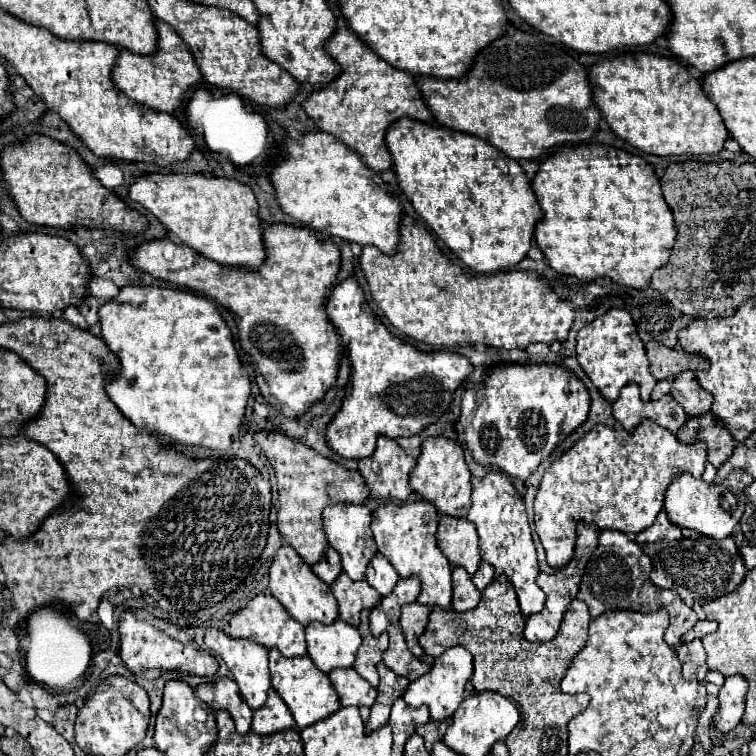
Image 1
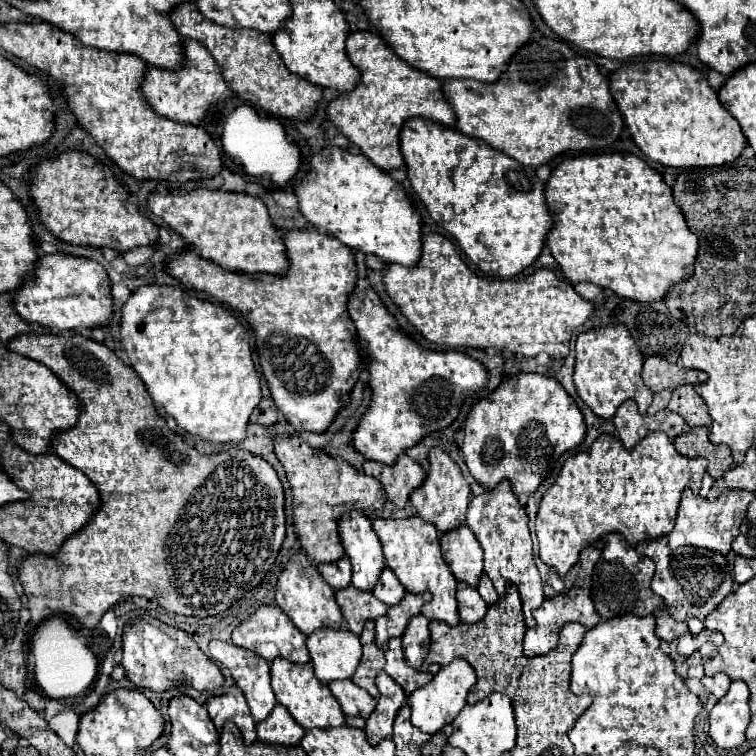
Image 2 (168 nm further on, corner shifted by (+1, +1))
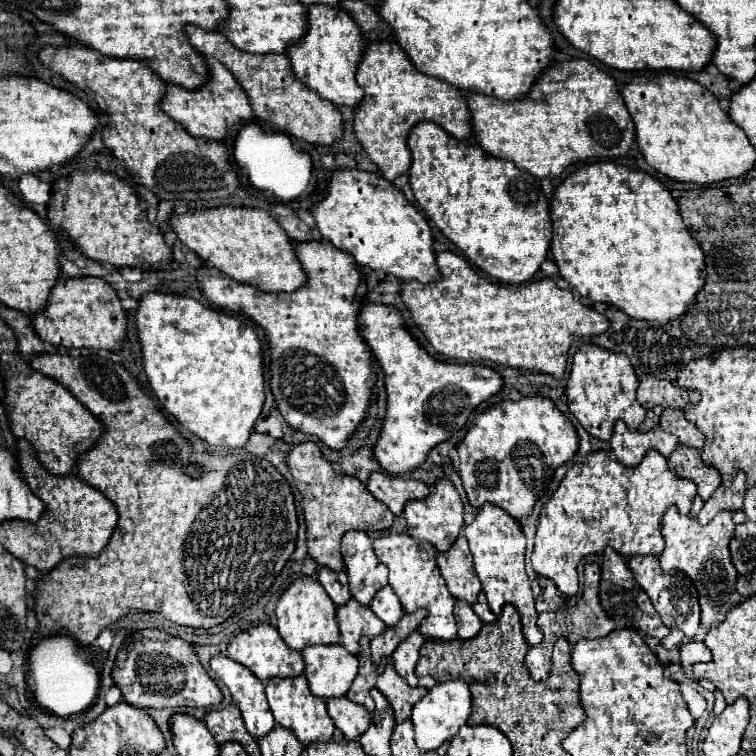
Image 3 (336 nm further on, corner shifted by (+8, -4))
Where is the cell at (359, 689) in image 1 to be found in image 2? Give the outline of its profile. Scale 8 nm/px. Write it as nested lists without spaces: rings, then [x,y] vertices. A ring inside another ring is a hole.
[[[351,678],[345,680],[333,680],[327,684],[337,702],[341,704],[341,710],[345,716],[363,716],[369,718],[369,714],[375,710],[375,698],[363,690],[361,686],[355,686]]]

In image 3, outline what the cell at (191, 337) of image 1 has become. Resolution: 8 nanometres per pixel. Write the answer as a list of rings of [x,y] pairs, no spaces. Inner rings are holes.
[[[168,293],[142,295],[136,311],[136,325],[144,369],[150,387],[164,409],[208,445],[242,447],[248,441],[264,405],[264,355],[258,335],[234,315],[214,311],[192,297]]]

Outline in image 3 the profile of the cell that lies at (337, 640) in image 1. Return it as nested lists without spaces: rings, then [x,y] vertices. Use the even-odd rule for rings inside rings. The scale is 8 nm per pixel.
[[[312,645],[302,651],[312,695],[320,699],[344,697],[358,675],[358,659],[342,645]]]

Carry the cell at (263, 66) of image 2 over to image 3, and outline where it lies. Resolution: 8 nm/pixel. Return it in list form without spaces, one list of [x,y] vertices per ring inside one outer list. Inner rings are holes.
[[[188,25],[186,35],[188,35],[190,43],[202,55],[210,55],[210,57],[218,59],[232,71],[232,75],[244,87],[244,91],[252,103],[254,115],[260,121],[276,125],[276,129],[280,129],[282,133],[308,141],[308,143],[314,143],[314,145],[332,147],[336,141],[342,139],[344,119],[342,119],[338,107],[328,101],[322,101],[318,93],[310,91],[304,83],[300,83],[300,79],[294,75],[290,59],[286,55],[250,55],[250,53],[234,47],[226,39],[226,35],[222,35],[220,31],[204,31],[196,25]]]

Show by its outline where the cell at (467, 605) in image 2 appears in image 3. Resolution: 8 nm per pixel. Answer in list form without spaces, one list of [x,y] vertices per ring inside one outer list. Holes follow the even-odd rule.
[[[456,601],[456,625],[458,625],[458,639],[472,639],[478,635],[478,631],[482,629],[482,621],[478,619],[478,615],[472,611],[472,605],[466,601]]]

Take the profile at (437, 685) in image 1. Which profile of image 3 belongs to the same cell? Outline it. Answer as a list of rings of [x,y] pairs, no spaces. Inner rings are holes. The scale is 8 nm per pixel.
[[[462,679],[458,681],[446,681],[434,685],[424,699],[420,699],[414,705],[412,711],[412,723],[414,723],[414,741],[420,751],[432,751],[438,749],[444,741],[450,741],[462,725],[466,725],[468,717],[472,713],[472,701],[470,701],[470,691]]]

